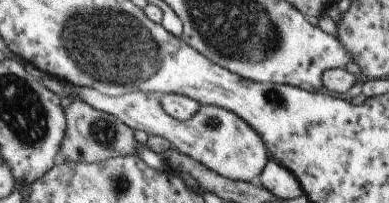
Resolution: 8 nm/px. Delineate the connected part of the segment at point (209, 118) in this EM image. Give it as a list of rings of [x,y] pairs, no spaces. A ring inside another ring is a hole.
[[[56,80],[75,90],[75,96],[68,97],[71,100],[78,99],[97,111],[111,114],[126,123],[132,130],[143,130],[148,135],[153,134],[166,138],[171,148],[193,158],[208,170],[224,178],[248,182],[259,175],[266,161],[270,159],[264,143],[254,132],[254,129],[228,109],[201,104],[198,105],[197,111],[190,118],[179,121],[171,119],[160,108],[155,94],[138,91],[111,97],[88,87],[76,87],[65,81]]]

